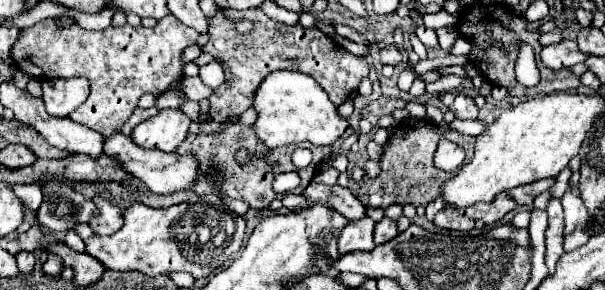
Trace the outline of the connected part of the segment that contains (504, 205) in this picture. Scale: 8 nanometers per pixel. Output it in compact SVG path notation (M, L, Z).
M500 193L500 195L496 195L496 199L492 203L476 203L472 207L466 207L464 215L472 217L472 219L482 219L486 225L492 225L492 223L500 221L514 207L516 207L516 203L512 199L508 199L506 193Z

